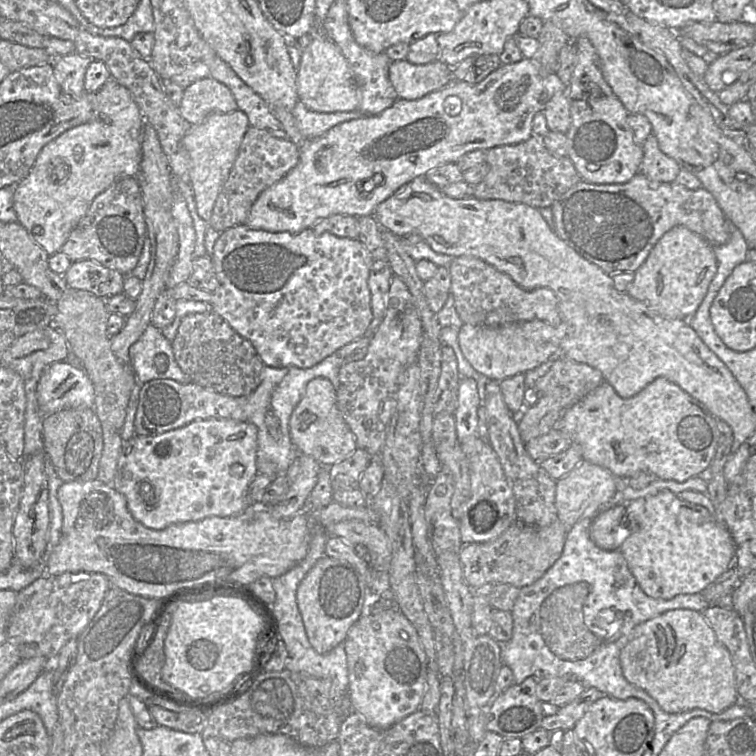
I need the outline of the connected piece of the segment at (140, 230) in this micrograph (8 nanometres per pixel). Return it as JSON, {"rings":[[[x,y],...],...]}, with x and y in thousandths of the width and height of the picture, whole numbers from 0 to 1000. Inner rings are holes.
{"rings":[[[163,235],[127,259],[112,286],[94,307],[81,333],[95,347],[123,344],[171,365],[183,349],[193,310],[184,241],[181,235]]]}

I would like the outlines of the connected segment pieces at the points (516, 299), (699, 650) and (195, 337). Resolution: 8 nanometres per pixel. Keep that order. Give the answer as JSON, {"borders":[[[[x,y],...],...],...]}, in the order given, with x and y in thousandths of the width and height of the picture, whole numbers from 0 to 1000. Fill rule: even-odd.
{"borders":[[[[626,339],[602,340],[593,353],[593,358],[597,366],[595,388],[612,427],[660,431],[712,422],[738,431],[743,426],[737,392],[726,381],[694,384],[685,378],[673,364]]],[[[911,806],[882,808],[844,825],[820,862],[820,880],[827,898],[858,918],[882,943],[917,938],[954,943],[976,927],[972,890],[963,860],[948,847],[943,832],[926,810]]],[[[280,410],[242,419],[226,455],[234,481],[257,508],[317,525],[331,522],[345,507],[349,481],[333,454]]]]}

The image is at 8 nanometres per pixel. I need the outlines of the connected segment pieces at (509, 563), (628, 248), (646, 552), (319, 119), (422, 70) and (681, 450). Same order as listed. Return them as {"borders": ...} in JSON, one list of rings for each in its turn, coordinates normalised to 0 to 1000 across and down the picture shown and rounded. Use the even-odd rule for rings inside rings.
{"borders":[[[[739,687],[718,698],[681,689],[649,717],[622,718],[611,722],[607,739],[614,767],[624,779],[644,771],[676,772],[685,779],[702,774],[713,767],[741,737],[747,713],[749,698]]],[[[848,226],[844,228],[833,239],[825,243],[783,243],[775,239],[766,239],[753,251],[750,251],[739,263],[737,263],[729,271],[729,279],[731,282],[731,291],[734,299],[735,310],[742,313],[753,325],[755,325],[761,332],[763,332],[771,341],[776,345],[790,351],[802,362],[811,365],[812,362],[820,360],[836,360],[839,361],[854,344],[860,332],[872,319],[872,316],[886,303],[893,299],[905,299],[914,304],[915,307],[923,310],[931,315],[940,325],[952,325],[963,320],[966,315],[964,307],[964,291],[960,288],[959,283],[948,270],[946,262],[940,255],[938,255],[931,249],[925,249],[921,251],[911,251],[907,247],[889,242],[869,242],[858,238]]],[[[884,648],[847,657],[827,668],[831,705],[821,713],[819,729],[851,783],[862,791],[885,794],[899,786],[927,784],[950,762],[972,749],[972,717],[962,697],[929,669],[897,659]]],[[[397,132],[392,136],[385,151],[401,184],[423,181],[450,163],[480,153],[475,146],[442,149],[417,148],[407,144]]],[[[583,79],[552,86],[517,81],[515,104],[528,131],[552,132],[581,119],[599,106],[598,90]]],[[[869,500],[844,521],[829,528],[821,526],[806,507],[798,505],[753,538],[735,566],[750,575],[757,587],[769,593],[771,608],[802,620],[813,632],[831,634],[843,624],[856,623],[876,635],[906,638],[919,630],[934,631],[950,591],[947,556],[931,534],[896,508],[881,500]]]]}

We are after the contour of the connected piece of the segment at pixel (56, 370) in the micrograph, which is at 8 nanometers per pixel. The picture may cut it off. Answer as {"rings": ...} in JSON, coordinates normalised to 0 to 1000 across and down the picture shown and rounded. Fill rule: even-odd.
{"rings":[[[89,476],[66,483],[49,504],[46,517],[57,553],[83,541],[123,540],[126,529],[124,511],[114,492],[90,481]]]}

